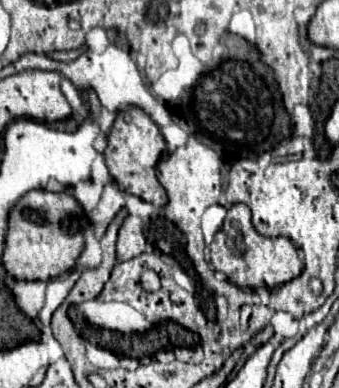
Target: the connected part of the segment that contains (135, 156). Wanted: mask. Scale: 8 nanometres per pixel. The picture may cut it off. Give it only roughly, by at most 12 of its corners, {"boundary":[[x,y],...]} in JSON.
{"boundary":[[135,106],[119,110],[105,162],[119,190],[167,204],[167,144]]}

